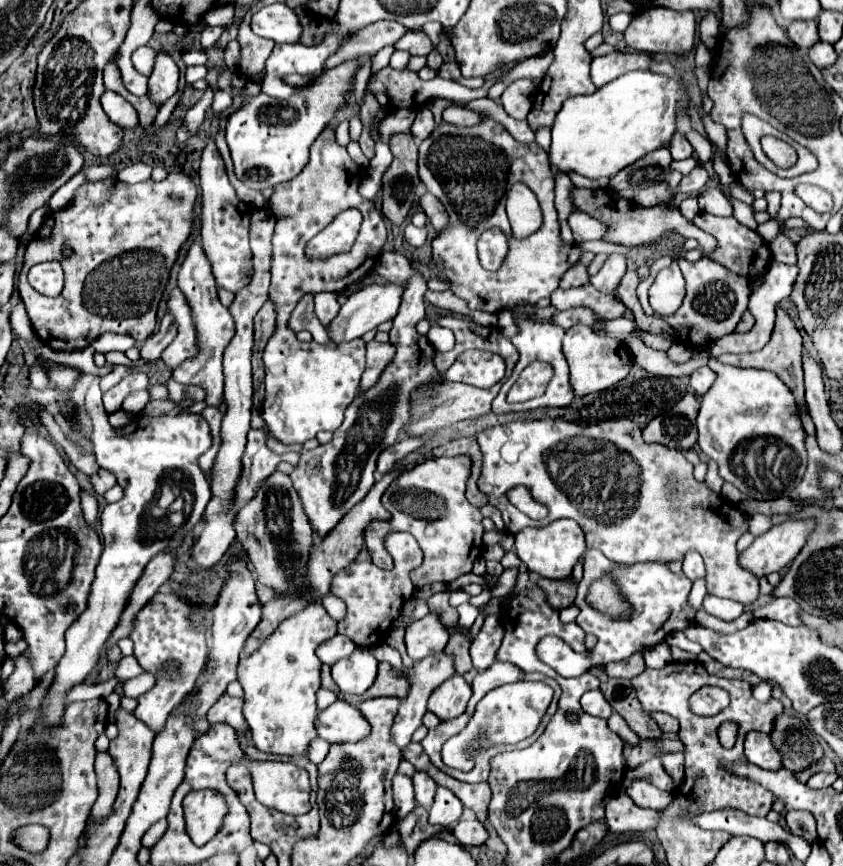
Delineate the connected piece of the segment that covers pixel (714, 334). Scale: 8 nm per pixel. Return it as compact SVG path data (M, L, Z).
M702 257L696 263L678 259L678 265L686 279L686 299L682 307L676 311L676 315L668 315L662 319L676 331L686 331L688 337L694 341L698 341L700 337L704 337L706 341L716 341L732 333L746 311L750 297L750 283L744 281L744 277L728 273L728 269L718 265L716 261L710 261L708 257Z

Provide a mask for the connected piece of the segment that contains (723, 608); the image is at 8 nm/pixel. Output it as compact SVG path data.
M708 595L702 603L702 607L714 615L714 617L720 617L724 621L734 621L738 619L742 613L744 613L744 605L740 605L738 601L732 601L732 599L720 599L720 597L714 597L714 595Z

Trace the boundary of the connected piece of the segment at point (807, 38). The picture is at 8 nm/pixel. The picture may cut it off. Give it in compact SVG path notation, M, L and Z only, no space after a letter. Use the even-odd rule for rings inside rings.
M798 19L798 21L792 21L786 31L788 31L790 41L796 47L800 47L800 49L808 49L816 41L820 41L818 39L818 27L816 27L816 21L814 19Z

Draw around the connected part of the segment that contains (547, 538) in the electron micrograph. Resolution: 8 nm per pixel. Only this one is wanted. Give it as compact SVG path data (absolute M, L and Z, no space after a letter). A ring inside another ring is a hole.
M556 519L546 527L526 527L516 533L516 553L528 565L530 571L548 579L566 579L572 573L574 563L586 551L584 533L572 519Z

